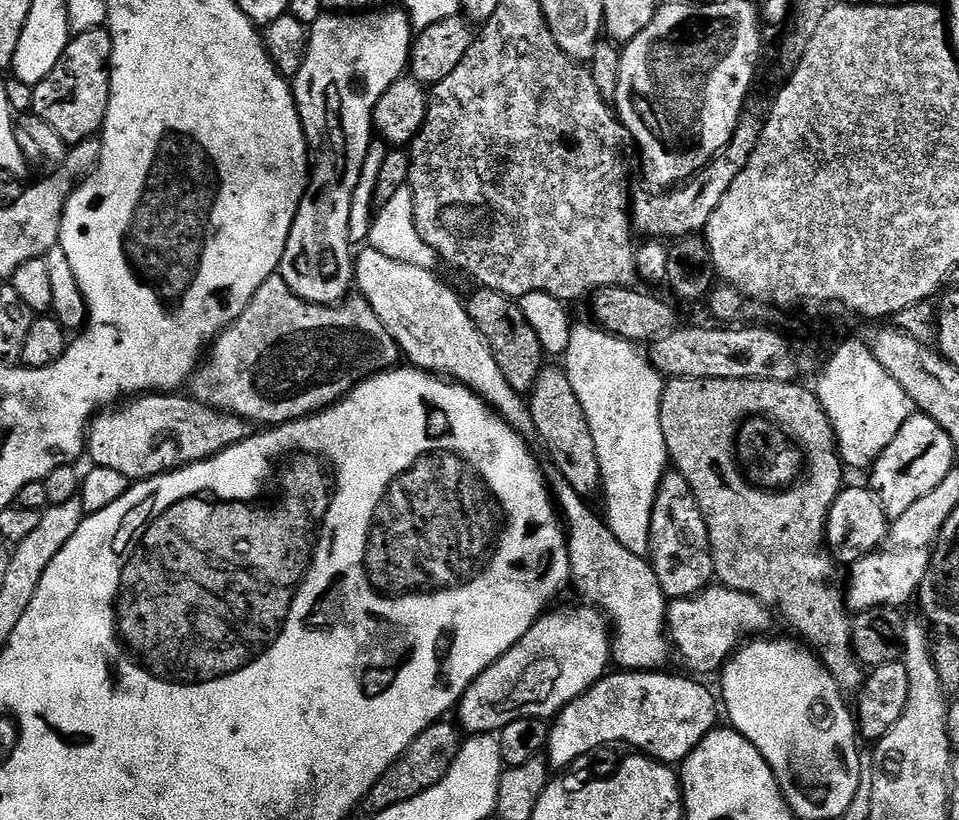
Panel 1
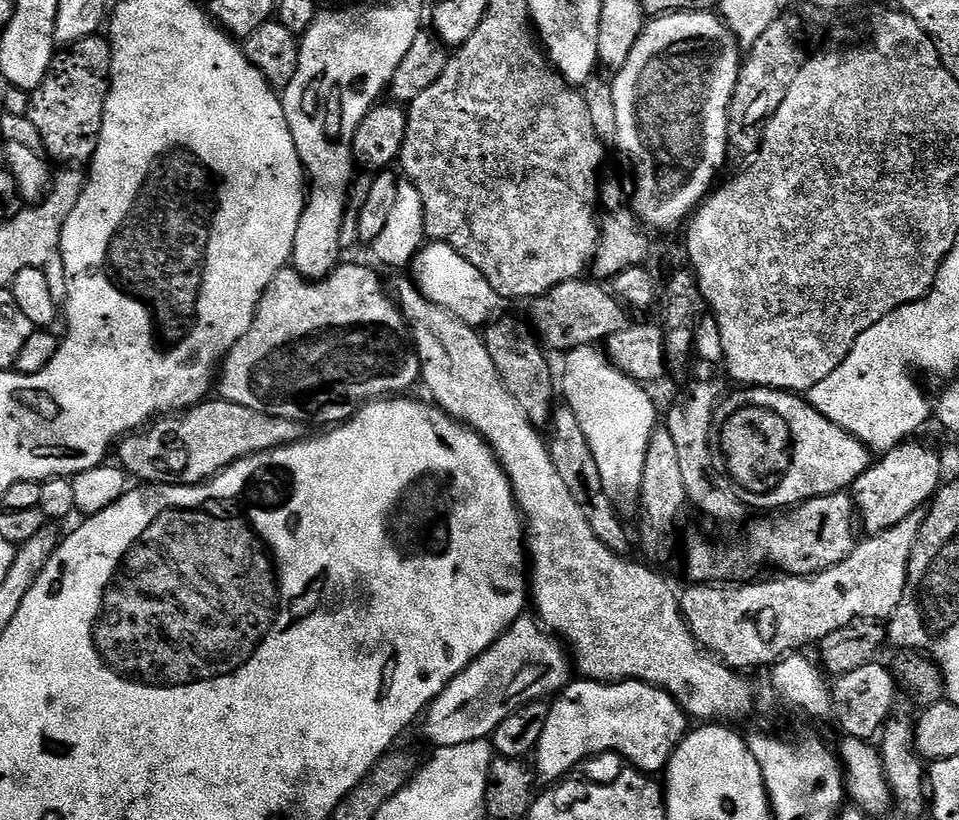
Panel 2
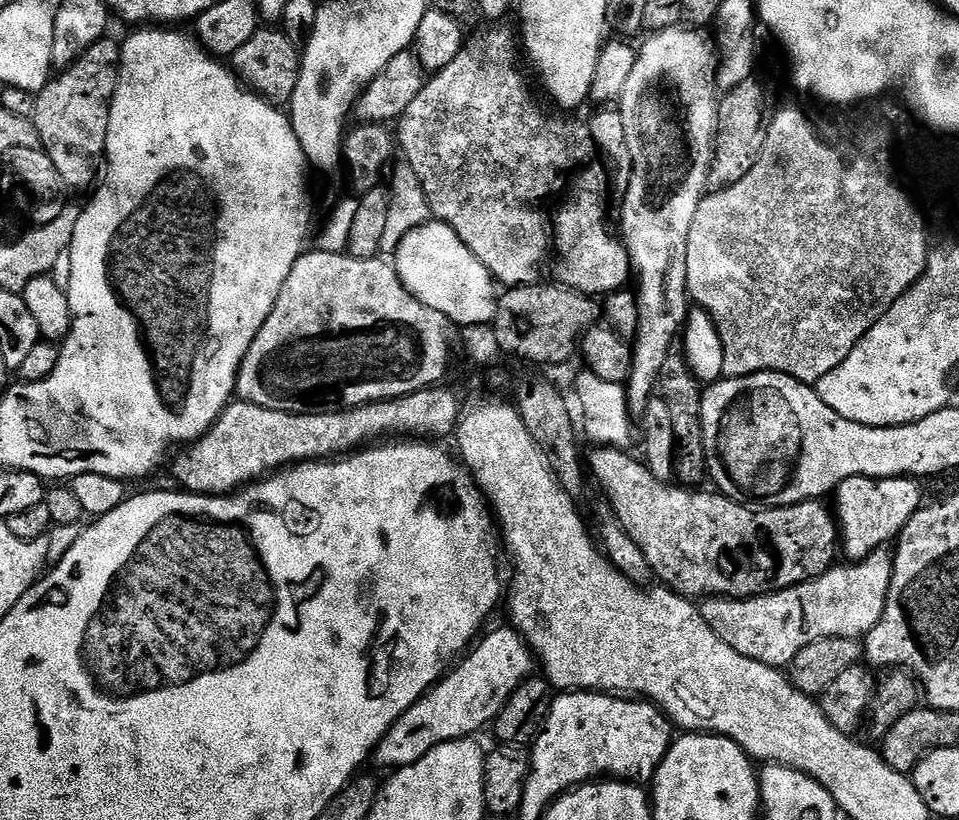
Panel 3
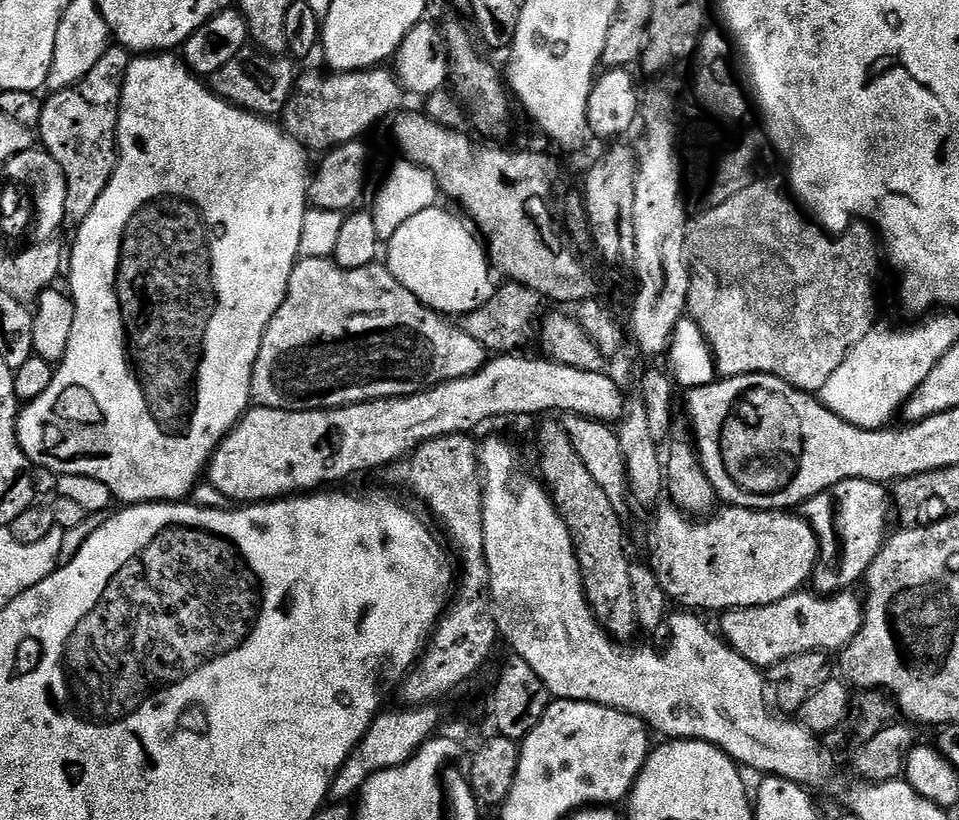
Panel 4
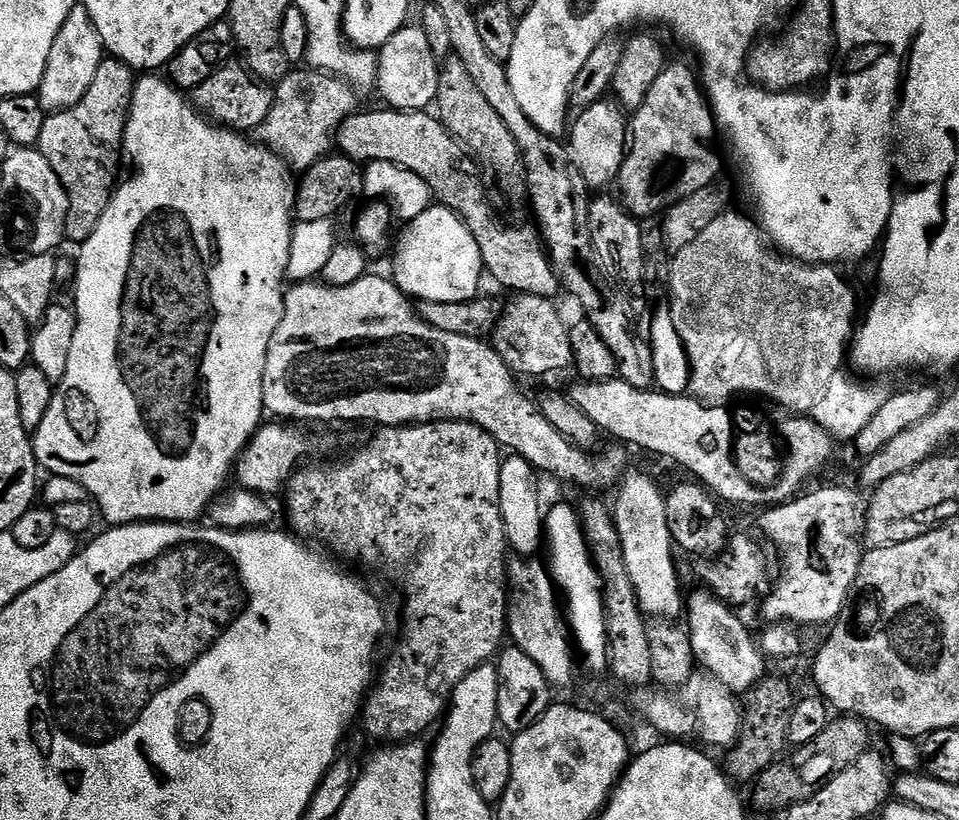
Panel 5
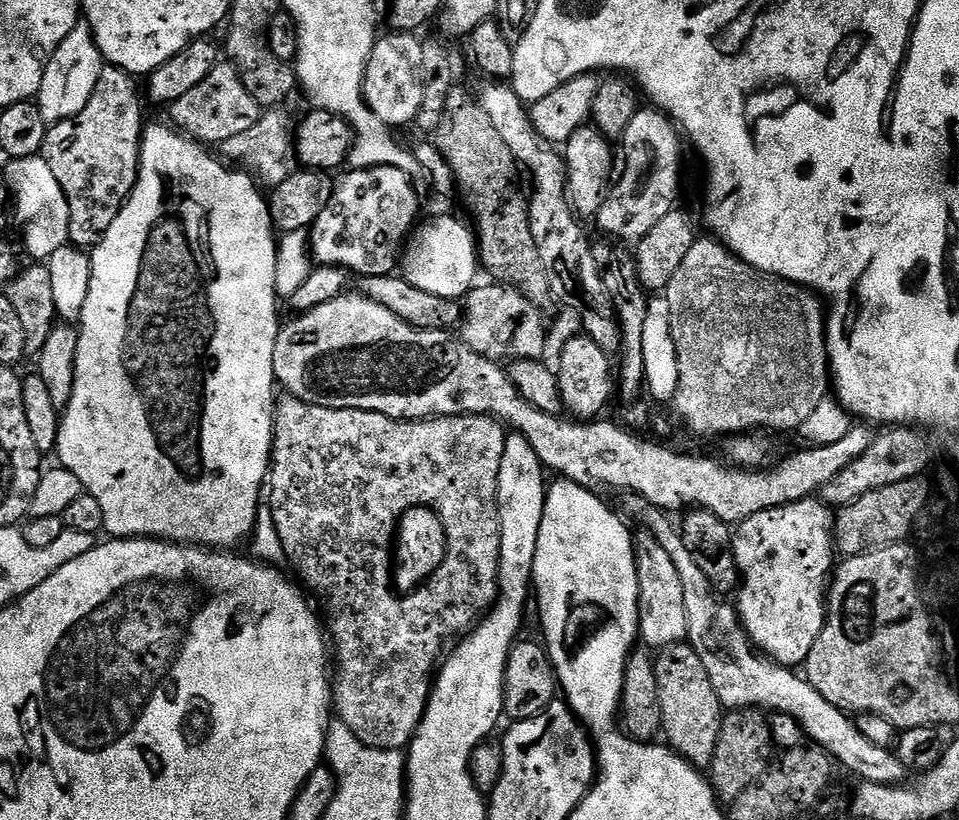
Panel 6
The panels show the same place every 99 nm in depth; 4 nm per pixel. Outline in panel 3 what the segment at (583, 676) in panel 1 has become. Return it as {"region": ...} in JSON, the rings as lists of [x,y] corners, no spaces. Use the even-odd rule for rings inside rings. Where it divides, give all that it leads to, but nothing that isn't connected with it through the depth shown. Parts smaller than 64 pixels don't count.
{"region":[[[496,628],[486,636],[439,684],[433,686],[418,703],[406,710],[406,714],[392,723],[392,729],[381,738],[374,753],[374,760],[382,767],[387,770],[405,768],[418,762],[418,758],[430,754],[434,746],[442,746],[442,742],[467,740],[480,734],[476,732],[482,731],[487,724],[489,727],[500,715],[514,690],[518,690],[521,682],[533,675],[533,653],[515,628]]]}

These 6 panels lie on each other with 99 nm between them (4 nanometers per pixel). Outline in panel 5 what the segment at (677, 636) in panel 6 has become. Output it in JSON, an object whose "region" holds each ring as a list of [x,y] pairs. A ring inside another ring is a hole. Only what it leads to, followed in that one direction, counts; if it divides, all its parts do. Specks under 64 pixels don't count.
{"region":[[[632,466],[625,472],[615,492],[616,504],[611,505],[612,517],[622,542],[622,558],[630,573],[630,582],[634,582],[640,608],[648,618],[679,617],[679,612],[681,615],[685,611],[686,596],[680,593],[677,553],[674,551],[670,526],[666,522],[665,489],[656,485],[650,473],[639,472],[636,466]]]}

